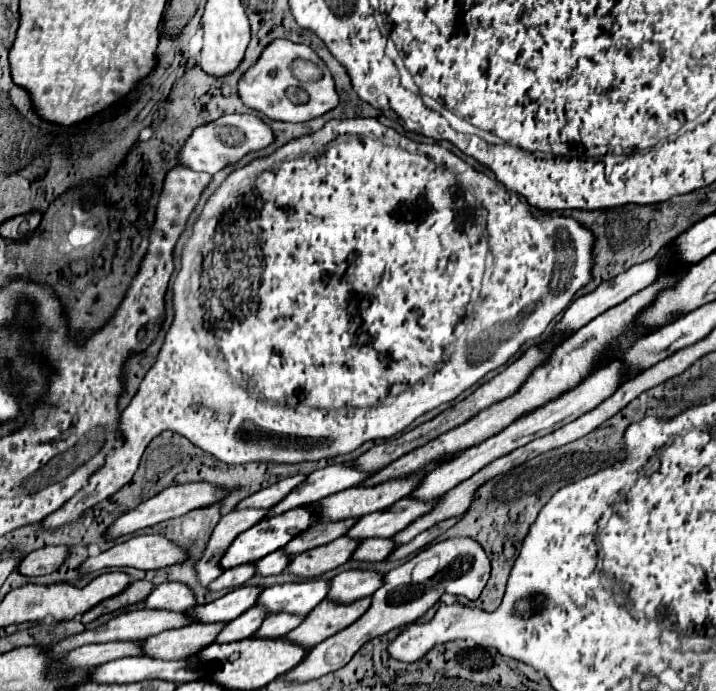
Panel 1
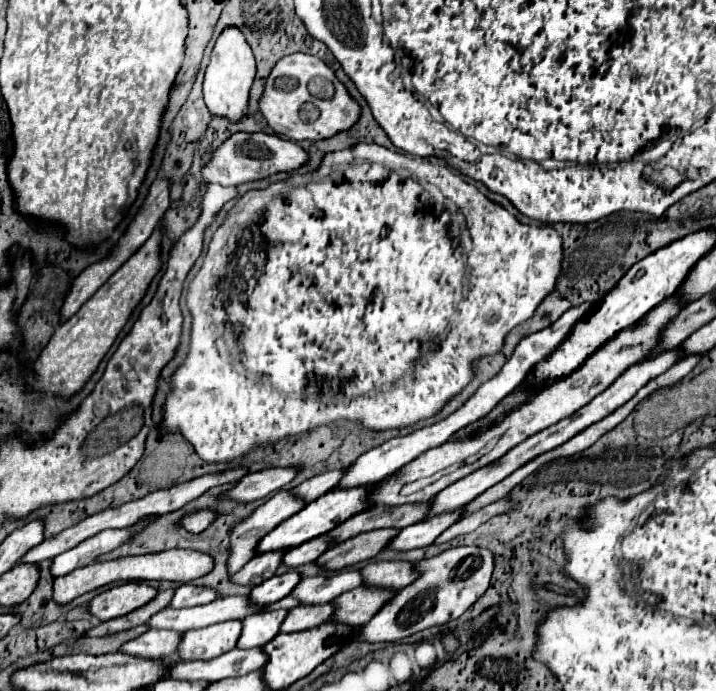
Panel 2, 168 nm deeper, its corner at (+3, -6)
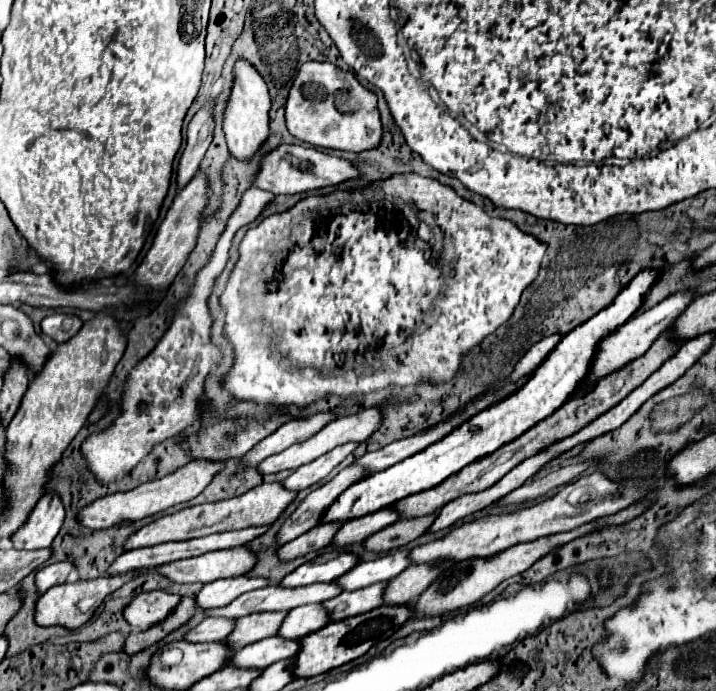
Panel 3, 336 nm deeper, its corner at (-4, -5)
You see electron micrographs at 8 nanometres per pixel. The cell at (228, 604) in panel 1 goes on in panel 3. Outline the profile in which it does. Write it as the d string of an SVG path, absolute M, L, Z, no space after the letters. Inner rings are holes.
M330 549L320 553L318 557L306 561L296 571L282 579L284 587L304 587L312 583L330 583L354 569L360 563L360 557L354 553L346 553L342 549Z

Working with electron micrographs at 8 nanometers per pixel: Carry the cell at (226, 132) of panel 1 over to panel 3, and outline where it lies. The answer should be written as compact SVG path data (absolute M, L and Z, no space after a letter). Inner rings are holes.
M280 145L272 153L268 153L262 161L262 169L256 175L254 185L270 191L274 195L294 195L294 193L308 193L324 187L334 187L344 181L358 179L360 171L342 157L334 157L322 151L316 151L312 147L302 147L302 145Z

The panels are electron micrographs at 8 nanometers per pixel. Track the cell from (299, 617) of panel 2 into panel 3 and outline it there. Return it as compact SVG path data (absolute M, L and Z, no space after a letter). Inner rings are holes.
M380 581L356 591L344 591L340 593L340 597L334 597L322 605L328 607L330 621L342 621L380 607L384 603L386 587L388 587L388 581Z

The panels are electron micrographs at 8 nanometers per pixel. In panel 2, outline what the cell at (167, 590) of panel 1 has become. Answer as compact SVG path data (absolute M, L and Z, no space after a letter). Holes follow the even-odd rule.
M181 584L175 594L173 600L169 604L169 608L187 608L187 606L201 606L201 604L209 604L217 598L217 592L213 588L199 588L193 584Z

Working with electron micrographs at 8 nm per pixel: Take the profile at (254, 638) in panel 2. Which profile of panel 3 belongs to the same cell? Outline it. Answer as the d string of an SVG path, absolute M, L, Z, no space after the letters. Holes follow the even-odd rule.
M302 605L288 613L278 635L302 639L310 633L316 633L318 629L322 629L328 623L330 623L328 611L322 605Z

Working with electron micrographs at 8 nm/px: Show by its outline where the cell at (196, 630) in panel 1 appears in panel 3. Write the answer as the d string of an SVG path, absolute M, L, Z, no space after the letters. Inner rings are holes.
M278 611L278 613L252 613L248 617L240 617L236 621L232 635L228 635L226 643L232 647L232 651L236 651L242 649L244 645L272 637L278 633L286 615L288 615L286 611Z

